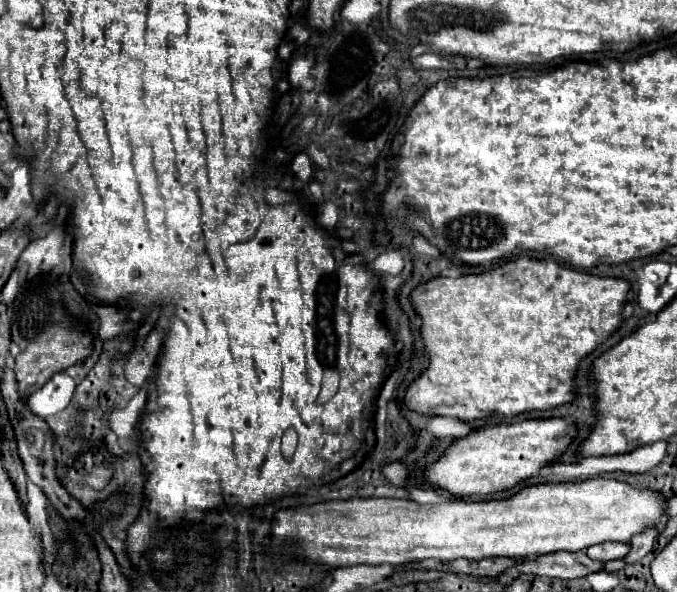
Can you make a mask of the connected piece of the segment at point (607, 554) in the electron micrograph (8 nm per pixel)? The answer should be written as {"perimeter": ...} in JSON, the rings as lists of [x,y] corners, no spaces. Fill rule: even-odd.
{"perimeter":[[[614,541],[608,543],[600,543],[600,545],[592,545],[588,547],[588,557],[592,557],[594,561],[612,561],[612,559],[622,559],[628,553],[628,545],[620,545]]]}

